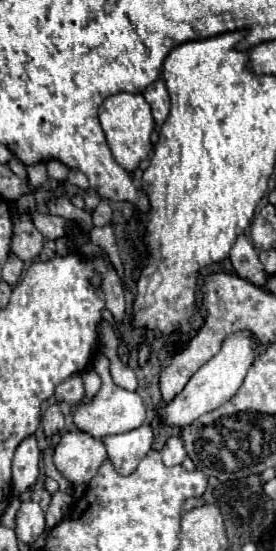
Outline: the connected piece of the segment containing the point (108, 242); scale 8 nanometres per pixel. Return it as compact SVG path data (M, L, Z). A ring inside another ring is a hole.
M108 224L102 228L93 227L89 236L90 240L96 244L96 246L100 246L100 248L104 249L104 251L108 254L118 276L123 279L124 266L120 258L118 245L111 225Z

